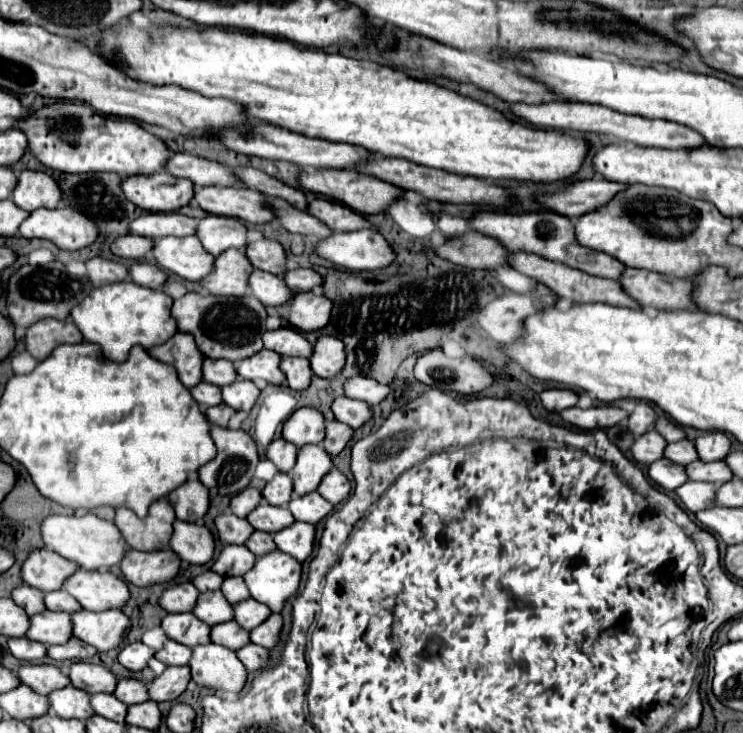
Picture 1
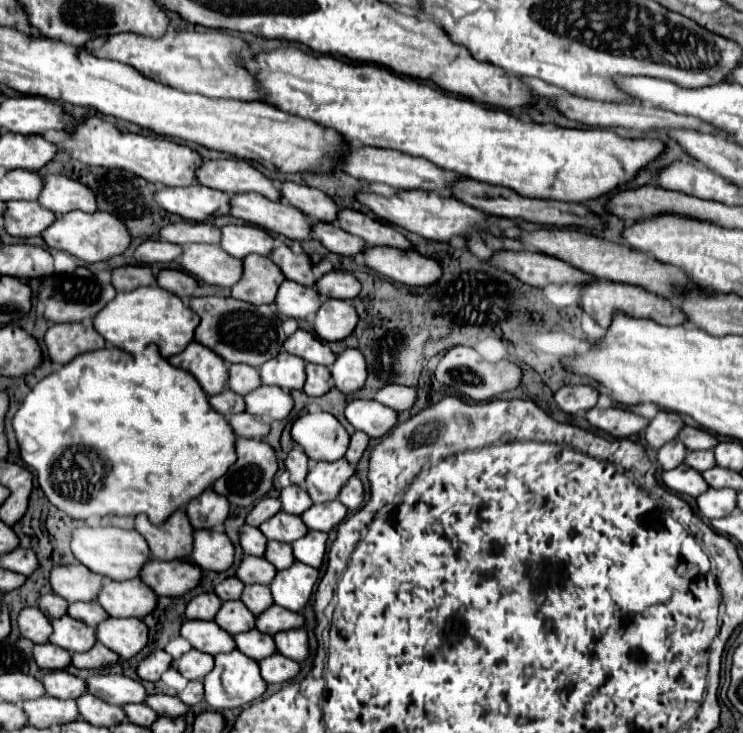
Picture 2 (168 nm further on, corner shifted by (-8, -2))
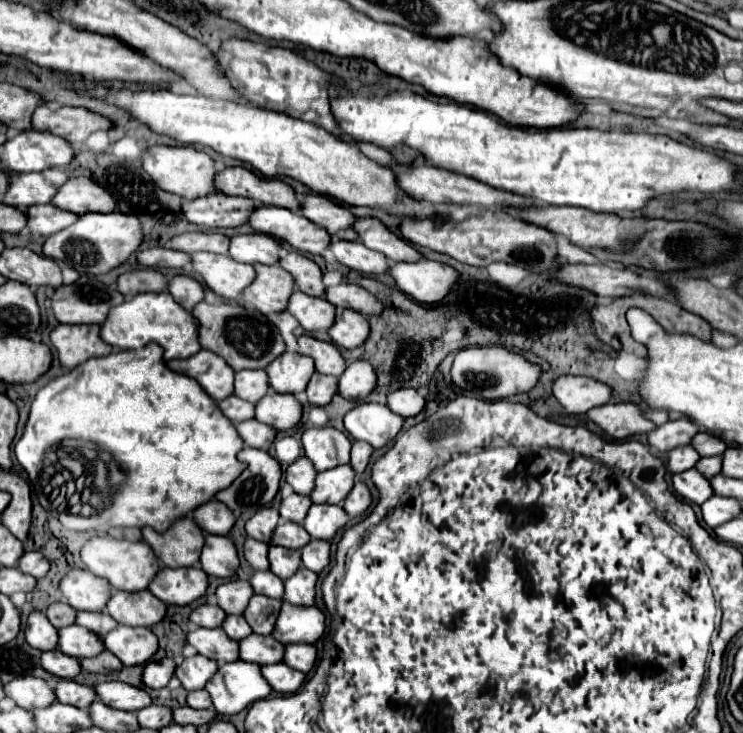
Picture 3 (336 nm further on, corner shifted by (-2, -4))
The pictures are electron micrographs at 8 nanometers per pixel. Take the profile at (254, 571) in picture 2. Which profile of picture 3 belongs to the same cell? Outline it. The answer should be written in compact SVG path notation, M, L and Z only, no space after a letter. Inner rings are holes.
M256 571L250 579L250 585L256 593L266 595L270 599L282 599L284 595L284 581L276 577L272 571Z

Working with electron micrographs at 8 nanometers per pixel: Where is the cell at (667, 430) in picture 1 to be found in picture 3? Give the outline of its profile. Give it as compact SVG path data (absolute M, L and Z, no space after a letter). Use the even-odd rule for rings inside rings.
M698 433L696 437L694 437L694 441L692 441L692 445L696 447L696 451L704 457L708 457L708 455L722 455L724 451L726 451L726 443L720 439L720 437L716 437L716 435L712 435L712 433Z

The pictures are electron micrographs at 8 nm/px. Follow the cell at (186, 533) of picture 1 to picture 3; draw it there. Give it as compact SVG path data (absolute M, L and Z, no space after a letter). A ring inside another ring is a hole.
M206 535L200 565L208 575L232 577L240 567L236 545L224 535Z

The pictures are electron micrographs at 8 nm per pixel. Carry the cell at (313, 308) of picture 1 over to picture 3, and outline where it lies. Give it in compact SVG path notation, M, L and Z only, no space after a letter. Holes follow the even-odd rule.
M344 309L344 311L338 311L336 325L332 325L328 333L338 347L354 349L366 343L370 335L370 323L362 313L354 309Z

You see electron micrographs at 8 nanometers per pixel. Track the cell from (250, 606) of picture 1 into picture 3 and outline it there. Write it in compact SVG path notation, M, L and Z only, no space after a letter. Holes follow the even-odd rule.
M284 601L272 637L276 637L284 645L290 643L314 645L324 635L324 629L326 629L326 617L318 607L292 605Z

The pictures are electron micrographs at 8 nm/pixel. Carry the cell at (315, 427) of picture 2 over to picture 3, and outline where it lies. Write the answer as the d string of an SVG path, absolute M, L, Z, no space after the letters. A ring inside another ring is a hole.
M312 427L302 435L306 457L314 463L316 471L326 471L350 461L350 439L334 427Z

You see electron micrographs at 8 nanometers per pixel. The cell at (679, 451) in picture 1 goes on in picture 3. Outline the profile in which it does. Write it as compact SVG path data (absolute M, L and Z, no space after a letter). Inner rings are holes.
M702 457L698 461L698 467L696 467L704 477L712 479L714 475L718 475L722 471L722 457Z

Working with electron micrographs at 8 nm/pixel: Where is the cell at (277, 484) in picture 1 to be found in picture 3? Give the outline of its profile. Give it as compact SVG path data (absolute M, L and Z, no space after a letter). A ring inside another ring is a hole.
M292 493L290 497L282 499L282 503L280 503L280 517L286 519L286 521L292 521L292 523L302 523L306 513L308 513L308 509L310 509L310 505L312 505L310 497Z

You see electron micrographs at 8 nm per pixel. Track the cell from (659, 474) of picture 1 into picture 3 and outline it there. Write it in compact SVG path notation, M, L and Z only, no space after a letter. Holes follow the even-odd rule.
M696 469L676 473L672 477L672 485L680 497L684 497L686 501L696 503L696 505L702 505L704 501L708 501L710 495L714 495L710 481L706 477L702 477Z

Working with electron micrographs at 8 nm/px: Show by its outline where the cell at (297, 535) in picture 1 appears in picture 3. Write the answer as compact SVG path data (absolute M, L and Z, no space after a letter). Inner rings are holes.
M312 539L304 549L302 549L302 565L314 573L320 573L324 567L330 563L330 543Z

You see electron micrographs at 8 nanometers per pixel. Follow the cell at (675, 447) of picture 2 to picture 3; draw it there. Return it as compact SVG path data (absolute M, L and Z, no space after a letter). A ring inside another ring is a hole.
M684 445L684 447L678 447L678 449L672 449L668 453L668 469L672 473L682 473L682 471L688 471L692 469L696 463L698 463L700 455L698 451L692 447L692 445Z

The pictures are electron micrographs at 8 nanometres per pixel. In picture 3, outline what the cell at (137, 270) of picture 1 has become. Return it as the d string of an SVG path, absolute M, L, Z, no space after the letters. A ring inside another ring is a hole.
M186 275L172 277L168 283L168 291L174 297L174 301L178 301L178 305L182 305L186 311L192 311L194 305L204 301L202 285L196 279Z

